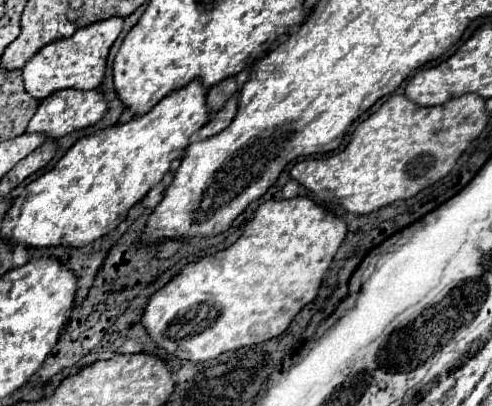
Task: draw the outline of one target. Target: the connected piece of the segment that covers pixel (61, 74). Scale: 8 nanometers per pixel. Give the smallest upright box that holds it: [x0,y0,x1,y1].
[23,18,123,100]

